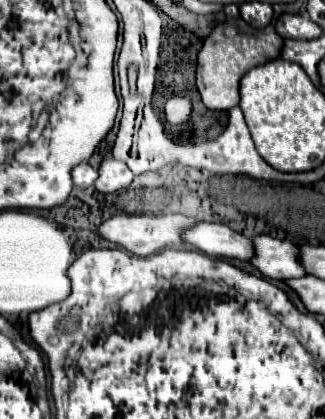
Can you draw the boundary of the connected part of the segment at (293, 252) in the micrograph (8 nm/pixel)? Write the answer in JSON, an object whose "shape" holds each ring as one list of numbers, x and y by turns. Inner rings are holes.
{"shape":[[258,234,252,238,254,256,250,258,250,264,262,272,262,276,270,280,288,280,306,276,306,270,298,264,298,246,272,238,268,234]]}

